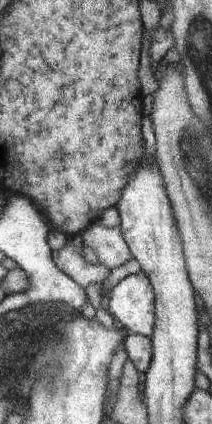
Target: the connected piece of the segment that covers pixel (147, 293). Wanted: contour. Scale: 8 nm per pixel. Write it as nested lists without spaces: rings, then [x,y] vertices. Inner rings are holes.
[[[140,271],[125,277],[113,287],[111,296],[105,301],[109,308],[109,313],[113,314],[115,322],[121,322],[123,330],[129,330],[131,334],[149,337],[154,331],[154,320],[156,319],[154,310],[155,295],[152,284],[148,276]]]

